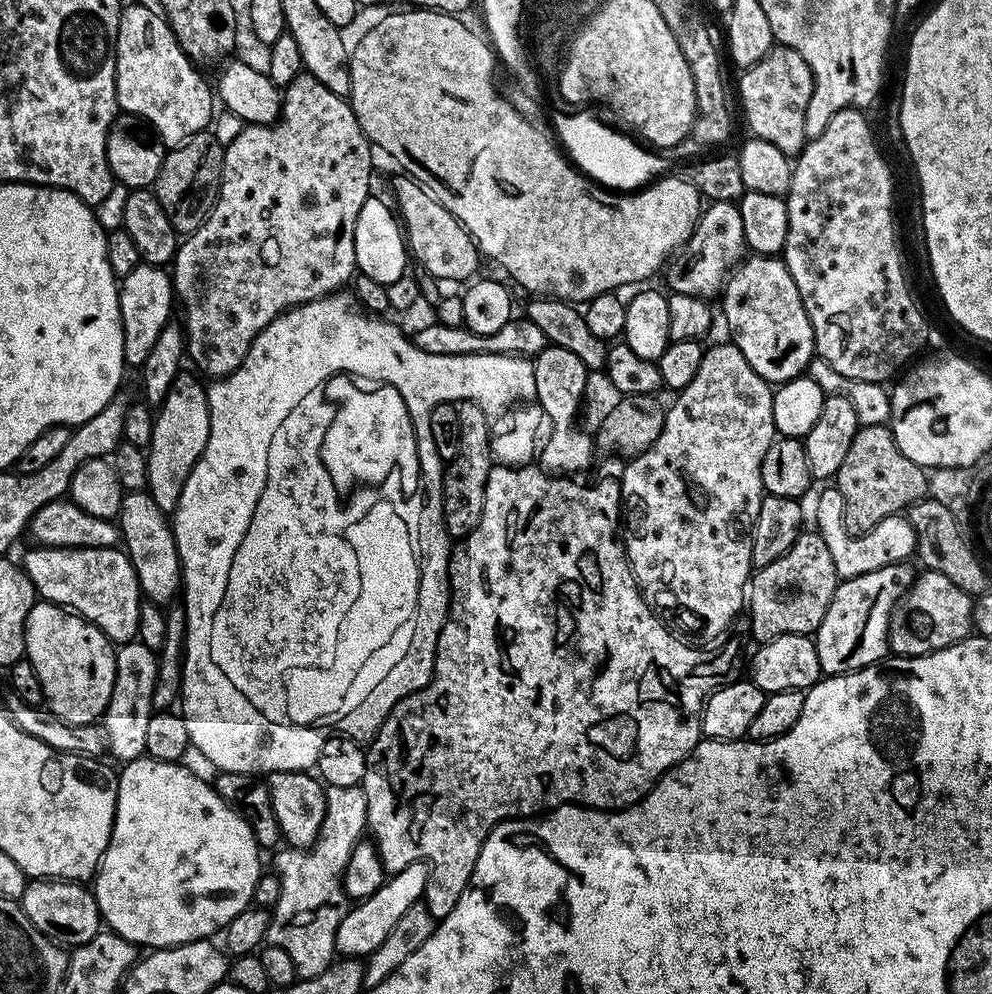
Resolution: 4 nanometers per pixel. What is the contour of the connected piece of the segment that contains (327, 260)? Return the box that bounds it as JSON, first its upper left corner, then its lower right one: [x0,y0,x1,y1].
[170,70,373,378]

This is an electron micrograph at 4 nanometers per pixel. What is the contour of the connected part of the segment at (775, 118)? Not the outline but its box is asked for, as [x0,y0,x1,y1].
[739,46,814,158]

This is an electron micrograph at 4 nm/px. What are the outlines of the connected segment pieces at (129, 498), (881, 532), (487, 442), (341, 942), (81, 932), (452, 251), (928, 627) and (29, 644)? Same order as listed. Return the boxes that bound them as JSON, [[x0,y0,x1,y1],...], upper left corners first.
[[118,490,182,606],[815,486,916,581],[444,400,494,537],[336,860,430,958],[22,878,102,946],[392,175,482,282],[888,570,973,656],[24,604,116,724]]

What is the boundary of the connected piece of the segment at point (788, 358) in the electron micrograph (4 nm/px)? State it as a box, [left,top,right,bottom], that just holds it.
[724,255,816,386]

